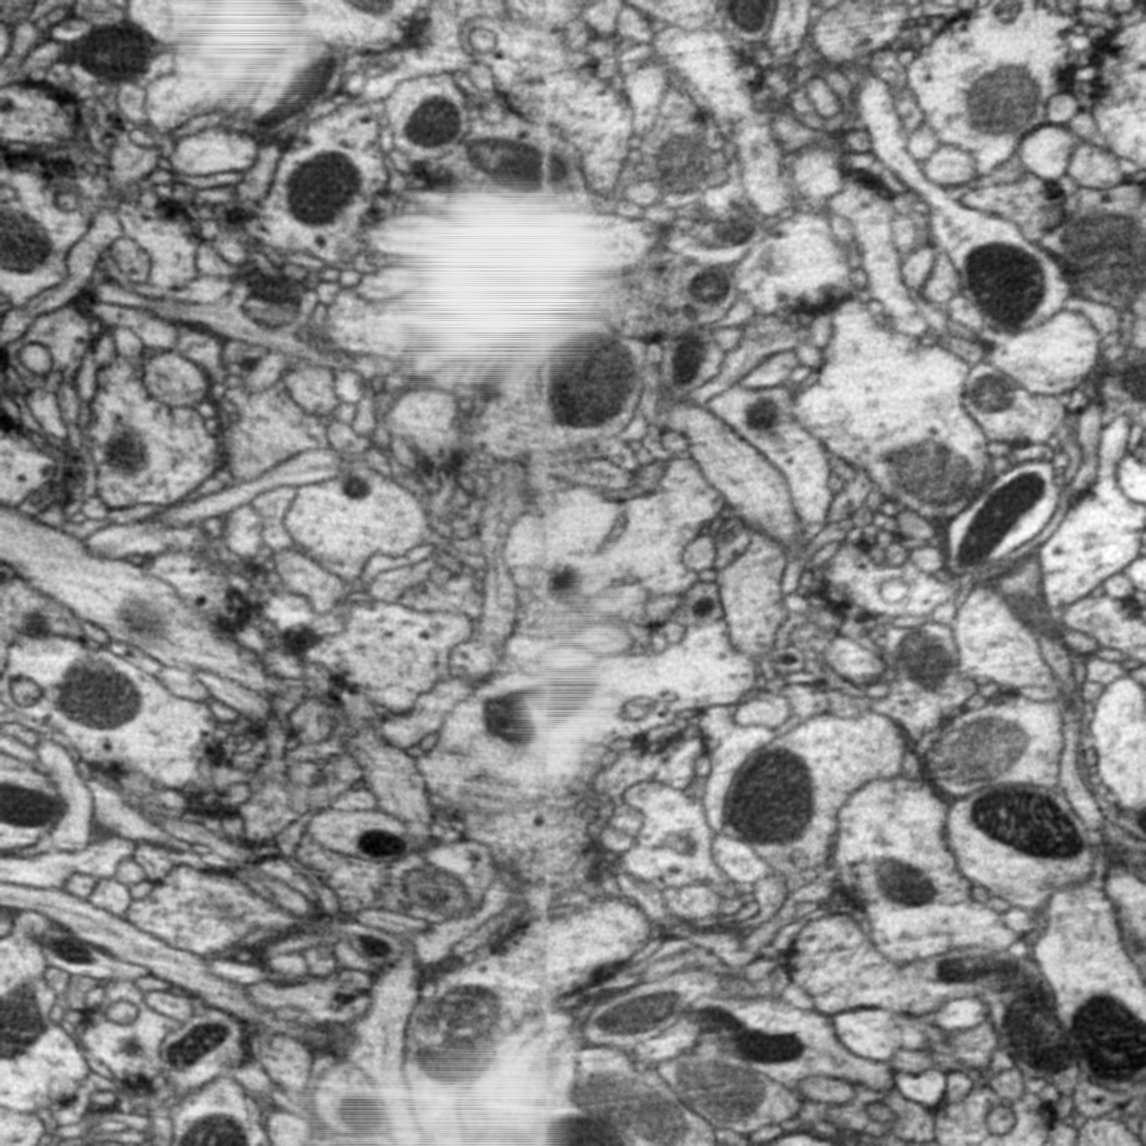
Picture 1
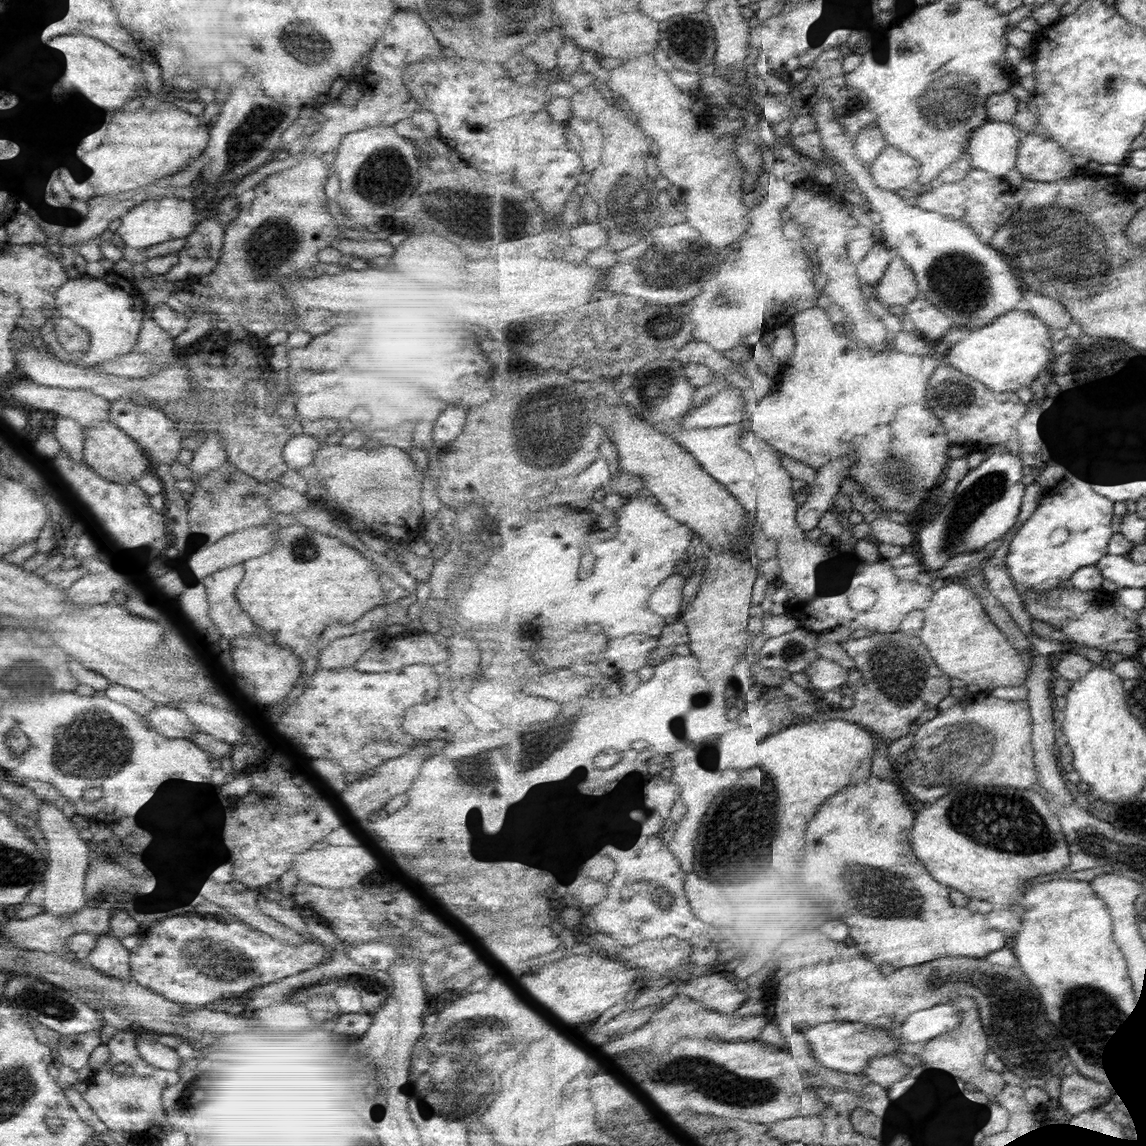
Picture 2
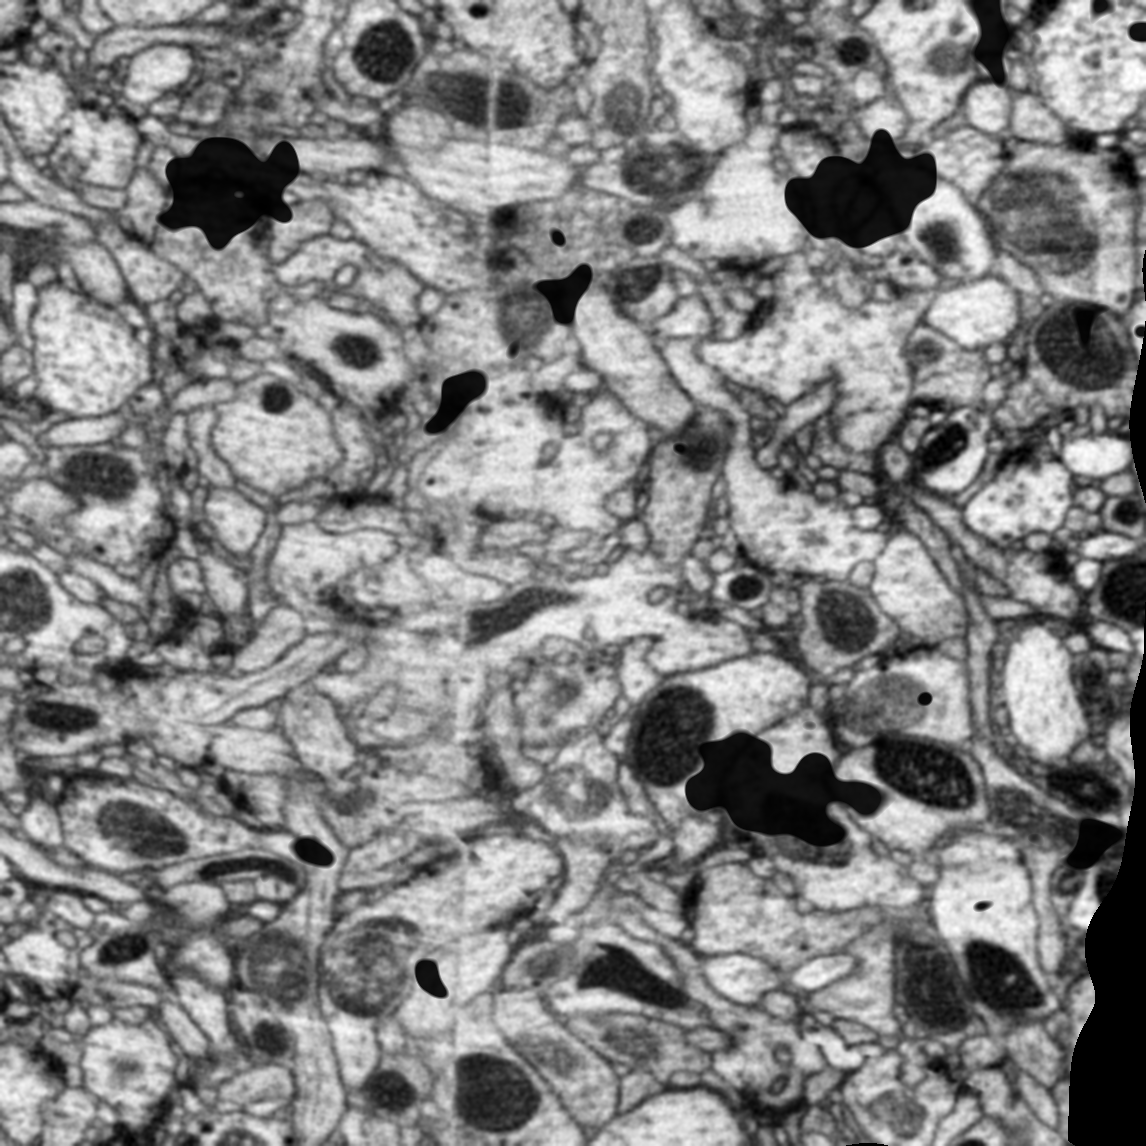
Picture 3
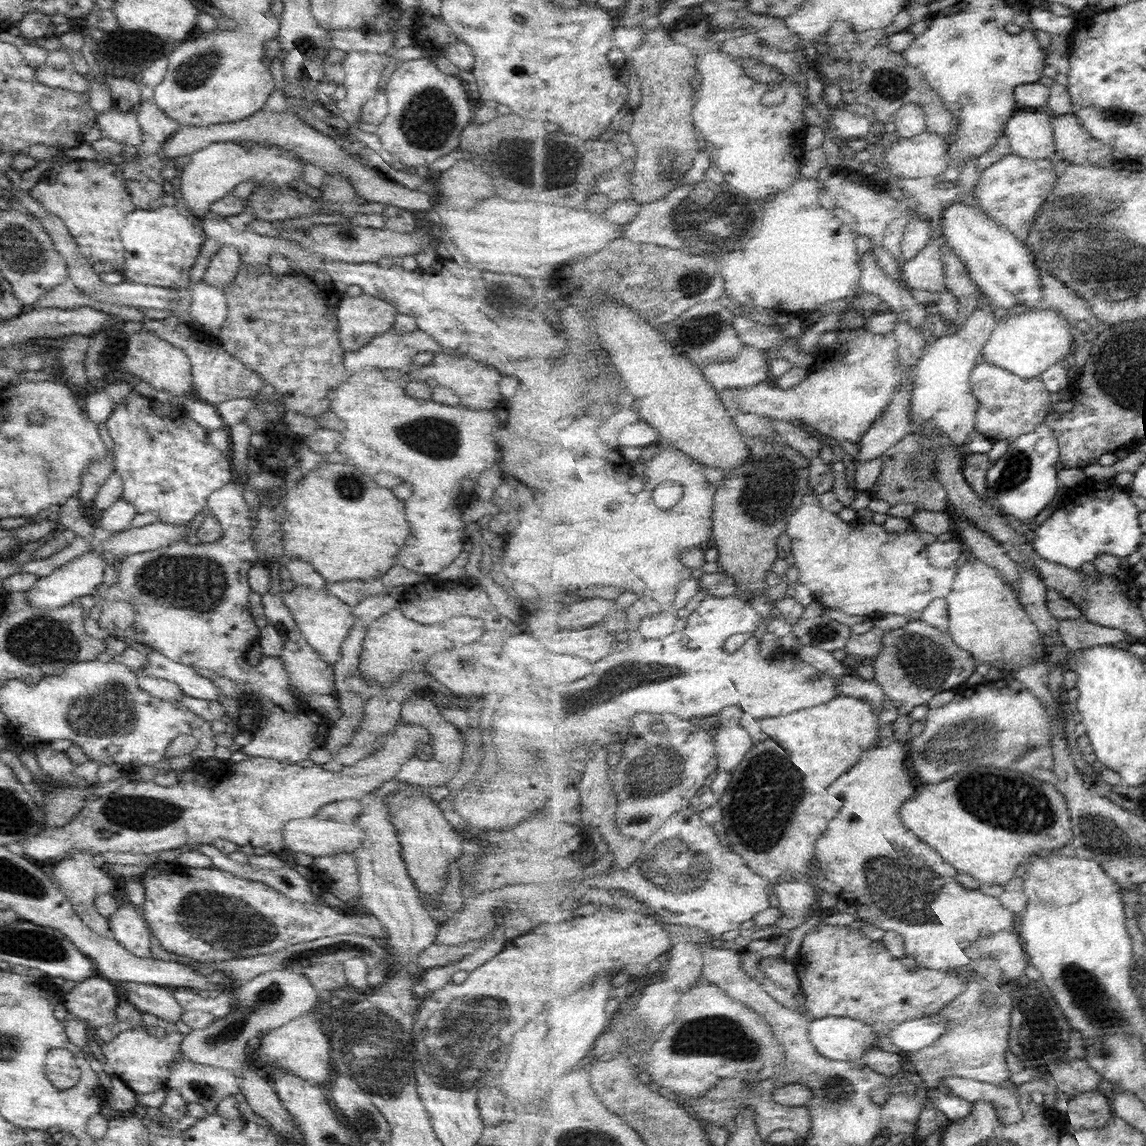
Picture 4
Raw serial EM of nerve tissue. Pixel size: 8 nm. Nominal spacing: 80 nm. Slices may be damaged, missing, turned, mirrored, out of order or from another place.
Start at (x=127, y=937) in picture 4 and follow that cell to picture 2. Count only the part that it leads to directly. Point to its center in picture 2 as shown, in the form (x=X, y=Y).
(x=109, y=957)

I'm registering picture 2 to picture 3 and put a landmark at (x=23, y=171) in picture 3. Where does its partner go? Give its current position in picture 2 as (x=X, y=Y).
(x=21, y=351)

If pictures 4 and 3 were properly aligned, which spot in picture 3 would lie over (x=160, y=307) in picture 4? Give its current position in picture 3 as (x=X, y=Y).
(x=93, y=204)

